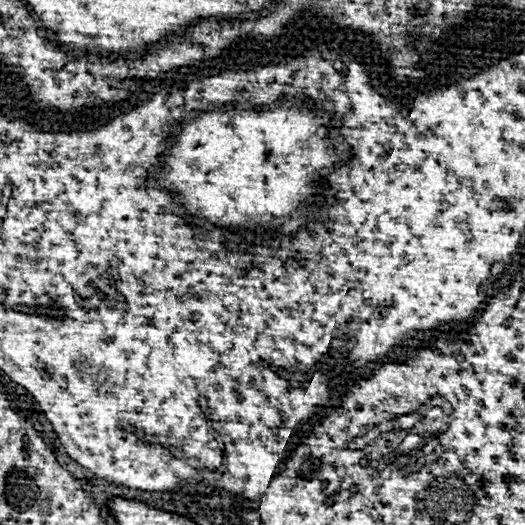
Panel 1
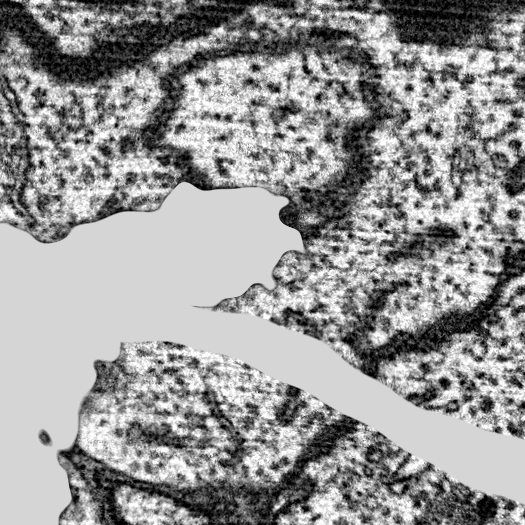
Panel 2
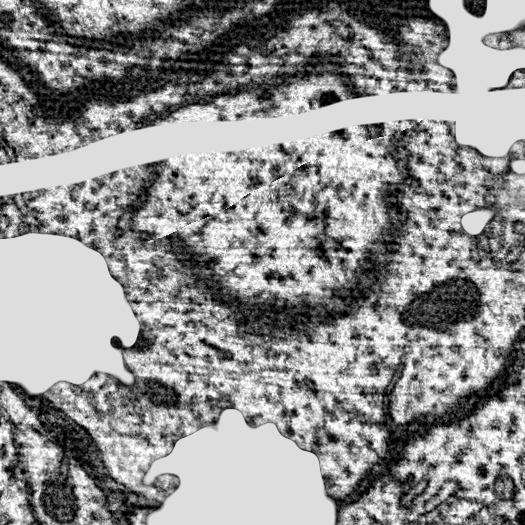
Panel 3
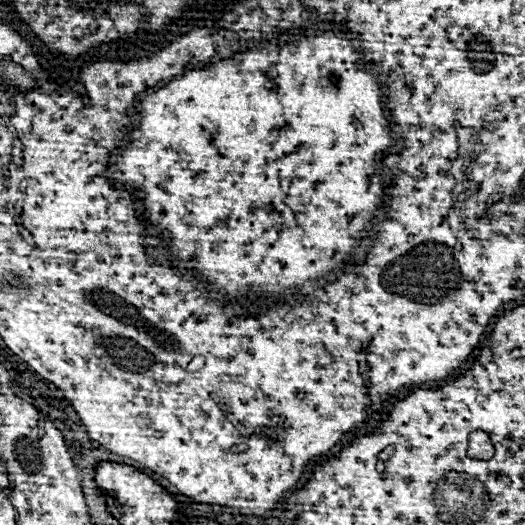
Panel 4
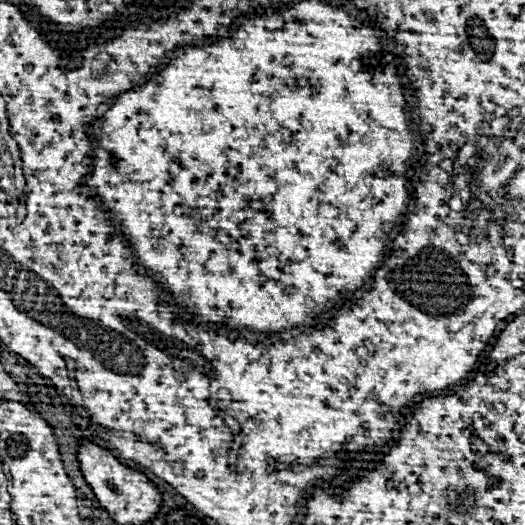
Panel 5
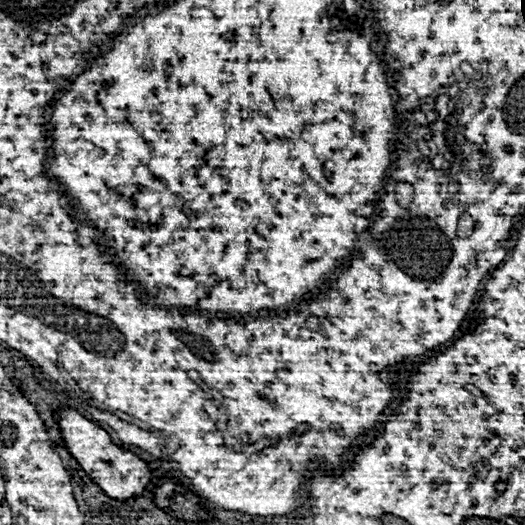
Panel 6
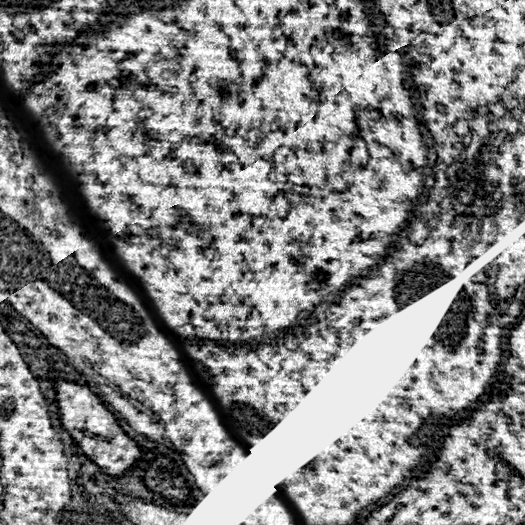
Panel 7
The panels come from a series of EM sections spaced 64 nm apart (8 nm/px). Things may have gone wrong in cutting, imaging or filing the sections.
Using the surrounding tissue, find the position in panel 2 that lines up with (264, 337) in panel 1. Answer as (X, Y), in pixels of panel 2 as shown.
(287, 285)

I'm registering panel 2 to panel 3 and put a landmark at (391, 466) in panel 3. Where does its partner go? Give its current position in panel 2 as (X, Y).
(360, 434)

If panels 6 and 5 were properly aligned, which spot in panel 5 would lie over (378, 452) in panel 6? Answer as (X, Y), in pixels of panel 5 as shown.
(383, 491)

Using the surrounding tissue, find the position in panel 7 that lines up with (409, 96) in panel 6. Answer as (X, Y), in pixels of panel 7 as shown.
(430, 127)

